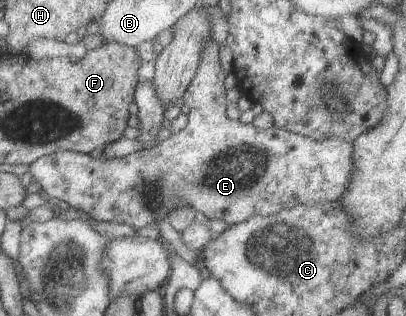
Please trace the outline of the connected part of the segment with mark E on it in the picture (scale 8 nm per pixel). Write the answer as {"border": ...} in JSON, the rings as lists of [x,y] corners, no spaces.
{"border":[[[209,38],[201,52],[195,78],[182,96],[189,112],[183,118],[182,128],[173,132],[170,138],[158,142],[153,148],[110,159],[98,159],[77,151],[43,154],[30,164],[28,172],[41,184],[42,192],[49,200],[63,200],[95,220],[129,224],[136,230],[159,224],[171,210],[183,204],[191,204],[210,220],[221,219],[230,227],[254,215],[277,214],[277,211],[293,208],[298,203],[315,206],[339,201],[353,178],[352,143],[343,139],[315,141],[275,126],[259,130],[251,123],[230,119],[225,113],[228,101],[223,81],[226,76],[219,62],[219,45],[215,39]]]}

